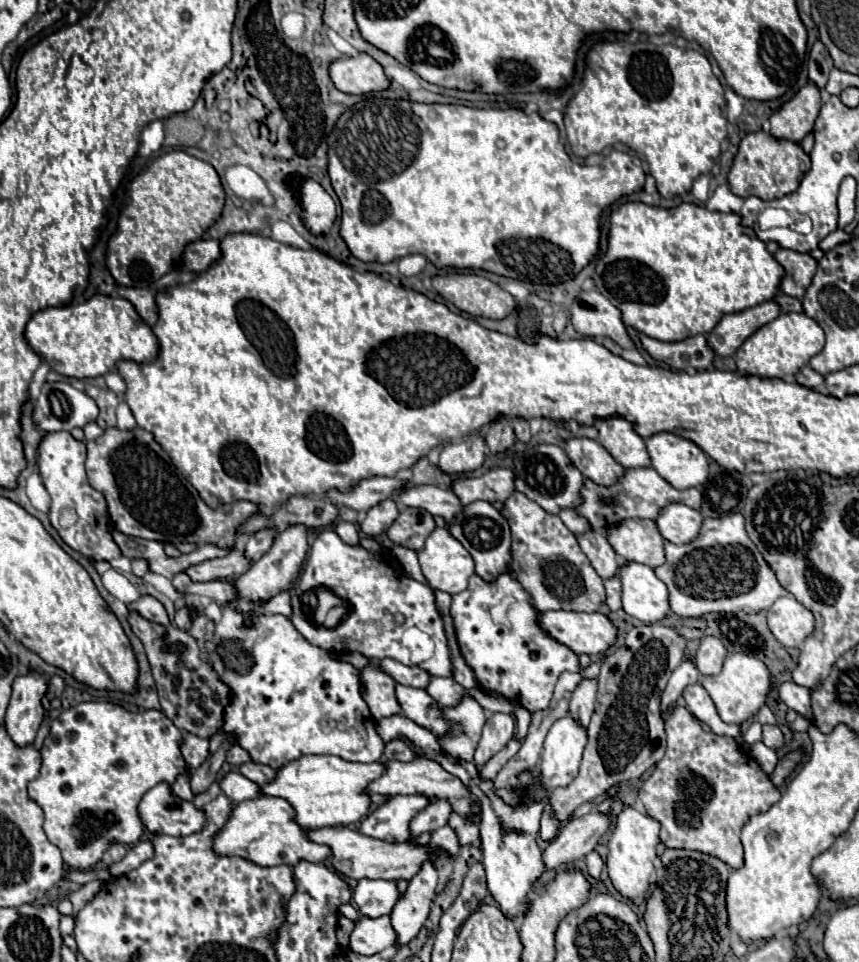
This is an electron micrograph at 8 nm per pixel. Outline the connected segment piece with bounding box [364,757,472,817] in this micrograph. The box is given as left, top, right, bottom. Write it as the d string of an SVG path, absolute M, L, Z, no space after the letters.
M416 757L414 761L386 761L386 771L372 781L366 789L366 795L370 793L380 793L380 795L428 795L428 797L438 797L438 799L448 799L454 807L454 811L462 817L470 817L470 791L464 787L464 783L458 777L452 777L448 771L444 771L436 761L426 759L426 757Z

